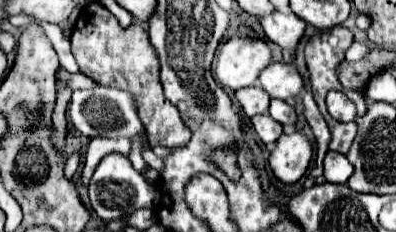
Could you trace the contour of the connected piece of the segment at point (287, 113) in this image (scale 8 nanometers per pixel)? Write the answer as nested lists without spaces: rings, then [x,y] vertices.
[[[271,100],[269,114],[271,114],[271,118],[275,118],[277,122],[281,122],[283,126],[293,126],[293,124],[297,122],[297,114],[295,114],[293,106],[287,104],[287,102],[283,102],[283,100]]]

